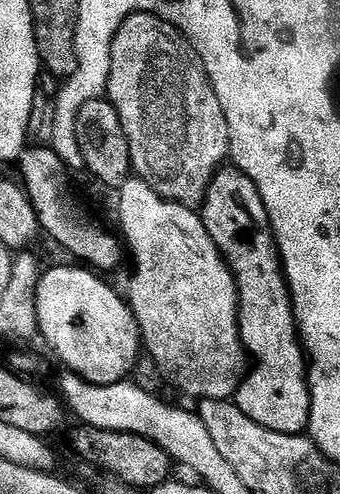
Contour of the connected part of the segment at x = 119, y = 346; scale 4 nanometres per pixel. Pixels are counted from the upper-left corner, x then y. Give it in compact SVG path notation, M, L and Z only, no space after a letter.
M48 268L41 274L35 303L38 306L39 334L60 357L67 370L90 382L92 385L113 385L125 380L140 352L139 327L132 327L135 317L127 300L110 287L97 272L89 268Z

